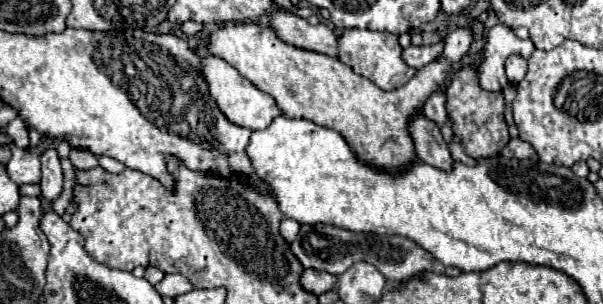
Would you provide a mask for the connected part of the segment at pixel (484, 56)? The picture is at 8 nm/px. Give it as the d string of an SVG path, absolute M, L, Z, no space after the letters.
M502 23L490 27L480 51L480 63L476 65L482 89L502 91L502 87L508 85L504 75L504 61L512 57L512 53L528 59L534 53L534 43L530 39L518 39L514 31Z

